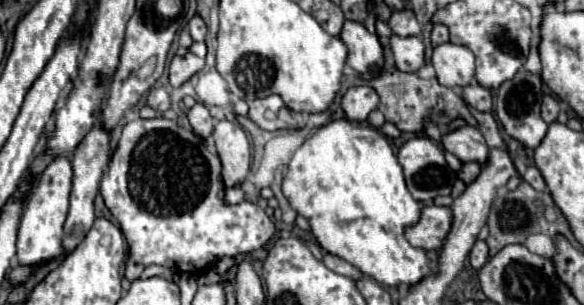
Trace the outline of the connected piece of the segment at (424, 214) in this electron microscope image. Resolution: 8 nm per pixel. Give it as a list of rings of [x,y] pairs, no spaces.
[[[435,204],[423,206],[417,226],[409,226],[409,230],[405,230],[405,238],[409,238],[409,242],[417,248],[437,250],[441,248],[449,228],[451,228],[451,208]]]

